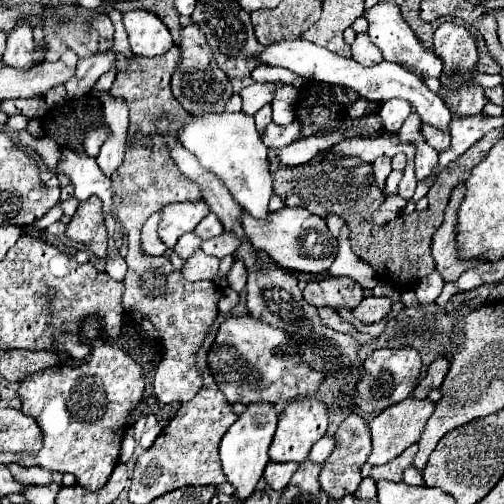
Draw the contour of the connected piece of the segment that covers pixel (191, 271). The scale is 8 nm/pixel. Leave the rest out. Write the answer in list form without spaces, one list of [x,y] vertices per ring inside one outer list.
[[[198,250],[190,260],[184,262],[182,274],[184,278],[196,282],[196,280],[212,280],[218,282],[220,274],[218,274],[218,264],[220,260],[214,256],[206,256],[202,250]]]

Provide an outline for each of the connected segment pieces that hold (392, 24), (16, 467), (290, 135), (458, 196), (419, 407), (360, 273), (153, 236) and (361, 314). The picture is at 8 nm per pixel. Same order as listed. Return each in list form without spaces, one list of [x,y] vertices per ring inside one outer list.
[[[390,2],[376,4],[374,8],[370,8],[364,14],[364,18],[370,24],[368,26],[368,34],[370,34],[372,42],[382,50],[384,60],[404,66],[406,70],[416,74],[420,80],[424,80],[426,76],[440,76],[442,74],[442,62],[434,56],[432,50],[426,50],[426,46],[422,46],[422,42],[418,42],[418,36],[412,34],[410,26],[400,16],[400,8],[396,4],[390,4]]]
[[[10,463],[7,465],[12,478],[22,486],[48,486],[52,484],[52,472],[41,466],[26,468],[22,464]]]
[[[292,122],[288,126],[278,126],[278,124],[268,124],[264,134],[262,134],[262,140],[268,148],[284,148],[292,142],[298,140],[298,134],[302,134],[298,122]]]
[[[460,184],[452,192],[452,198],[446,206],[446,218],[444,218],[442,226],[436,230],[434,240],[432,240],[432,256],[436,262],[436,270],[444,282],[454,282],[466,268],[480,264],[476,260],[460,260],[456,254],[456,248],[454,248],[454,240],[456,240],[454,222],[456,222],[456,210],[462,200],[462,190],[464,190],[464,184]]]
[[[410,396],[402,402],[398,402],[396,406],[388,406],[378,416],[374,416],[368,422],[368,428],[370,428],[370,434],[372,434],[372,454],[368,458],[368,464],[384,464],[384,462],[396,458],[402,450],[406,450],[414,442],[418,442],[420,432],[422,432],[426,420],[430,418],[432,410],[434,410],[434,402],[416,400],[414,396]]]
[[[345,224],[338,239],[338,258],[334,260],[334,264],[332,264],[332,268],[328,272],[332,276],[350,276],[350,278],[358,280],[358,284],[362,288],[374,288],[378,284],[376,272],[372,270],[370,264],[366,264],[364,260],[360,260],[360,258],[354,256],[350,245],[349,234],[349,228]]]
[[[162,212],[152,214],[152,218],[142,228],[142,248],[146,254],[152,254],[152,256],[162,256],[168,250],[166,244],[162,244],[162,240],[158,238],[160,218],[162,218]]]
[[[370,296],[370,298],[364,298],[354,310],[354,318],[360,320],[362,324],[372,324],[372,322],[380,322],[388,312],[390,312],[390,300],[388,298],[376,298],[376,296]]]

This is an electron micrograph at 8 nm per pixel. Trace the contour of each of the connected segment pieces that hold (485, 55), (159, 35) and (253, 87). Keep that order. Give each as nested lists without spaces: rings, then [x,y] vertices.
[[[480,38],[480,60],[478,60],[476,66],[484,74],[498,74],[500,72],[498,62],[494,62],[494,58],[490,58],[490,52],[488,52],[488,48],[484,44],[484,38]]]
[[[132,10],[122,14],[122,22],[130,38],[130,48],[136,56],[160,56],[174,46],[172,34],[152,12]]]
[[[252,82],[250,86],[242,88],[242,92],[240,92],[240,96],[244,100],[242,110],[246,114],[254,116],[264,104],[272,102],[276,90],[282,88],[282,86],[286,86],[286,84],[284,82]]]

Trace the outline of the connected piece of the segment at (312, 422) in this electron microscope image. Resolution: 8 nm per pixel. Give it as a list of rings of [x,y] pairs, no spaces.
[[[316,398],[290,400],[278,416],[278,428],[268,450],[270,460],[272,462],[304,462],[312,444],[324,436],[326,428],[328,428],[328,408],[324,402]]]

